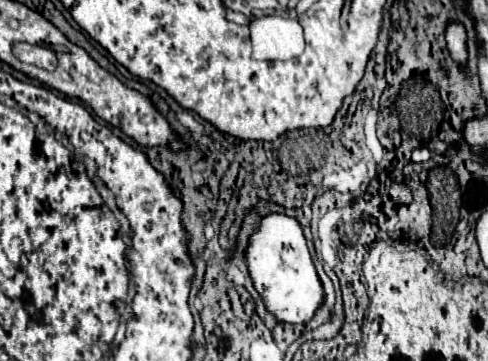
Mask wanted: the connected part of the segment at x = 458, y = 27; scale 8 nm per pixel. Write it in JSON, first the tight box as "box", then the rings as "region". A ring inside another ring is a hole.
{"box":[446,22,468,68],"region":[[[450,22],[446,26],[446,44],[448,44],[448,50],[454,58],[454,62],[460,66],[460,68],[466,68],[466,62],[468,62],[468,48],[466,48],[466,28],[462,22]]]}

